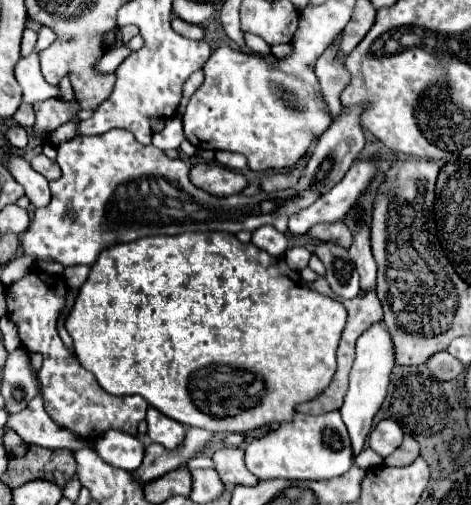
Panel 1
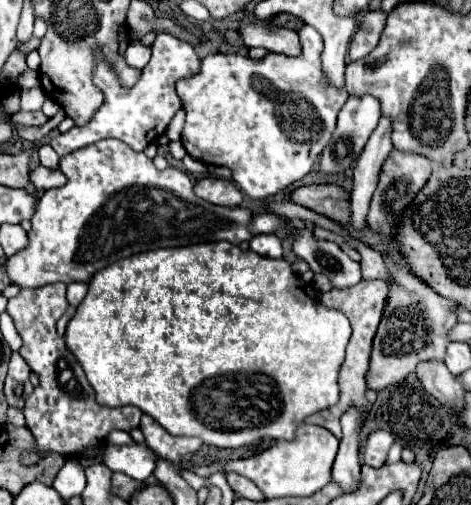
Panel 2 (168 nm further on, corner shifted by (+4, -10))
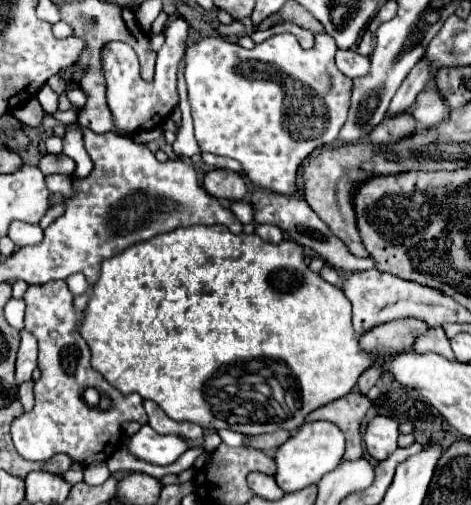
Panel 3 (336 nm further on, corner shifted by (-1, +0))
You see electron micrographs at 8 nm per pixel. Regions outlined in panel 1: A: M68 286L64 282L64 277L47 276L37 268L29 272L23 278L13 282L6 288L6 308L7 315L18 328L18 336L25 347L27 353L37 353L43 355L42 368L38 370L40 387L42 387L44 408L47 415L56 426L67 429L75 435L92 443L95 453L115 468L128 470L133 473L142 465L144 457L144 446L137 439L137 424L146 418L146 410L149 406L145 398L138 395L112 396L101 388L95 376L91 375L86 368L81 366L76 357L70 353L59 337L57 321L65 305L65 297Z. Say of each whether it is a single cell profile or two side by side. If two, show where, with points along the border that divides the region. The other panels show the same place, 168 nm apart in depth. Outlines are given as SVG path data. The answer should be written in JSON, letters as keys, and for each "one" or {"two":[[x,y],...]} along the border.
{"A":{"two":[[136,437],[118,429],[108,429],[91,442]]}}

